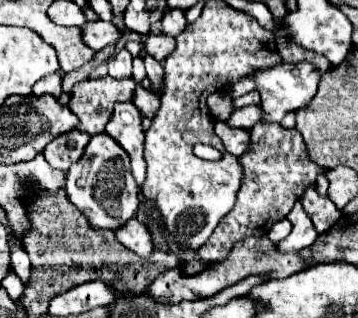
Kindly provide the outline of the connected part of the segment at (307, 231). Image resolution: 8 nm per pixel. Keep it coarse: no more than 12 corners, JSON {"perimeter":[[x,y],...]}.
{"perimeter":[[300,202],[286,218],[290,236],[278,242],[282,252],[308,248],[316,240],[308,214]]}

